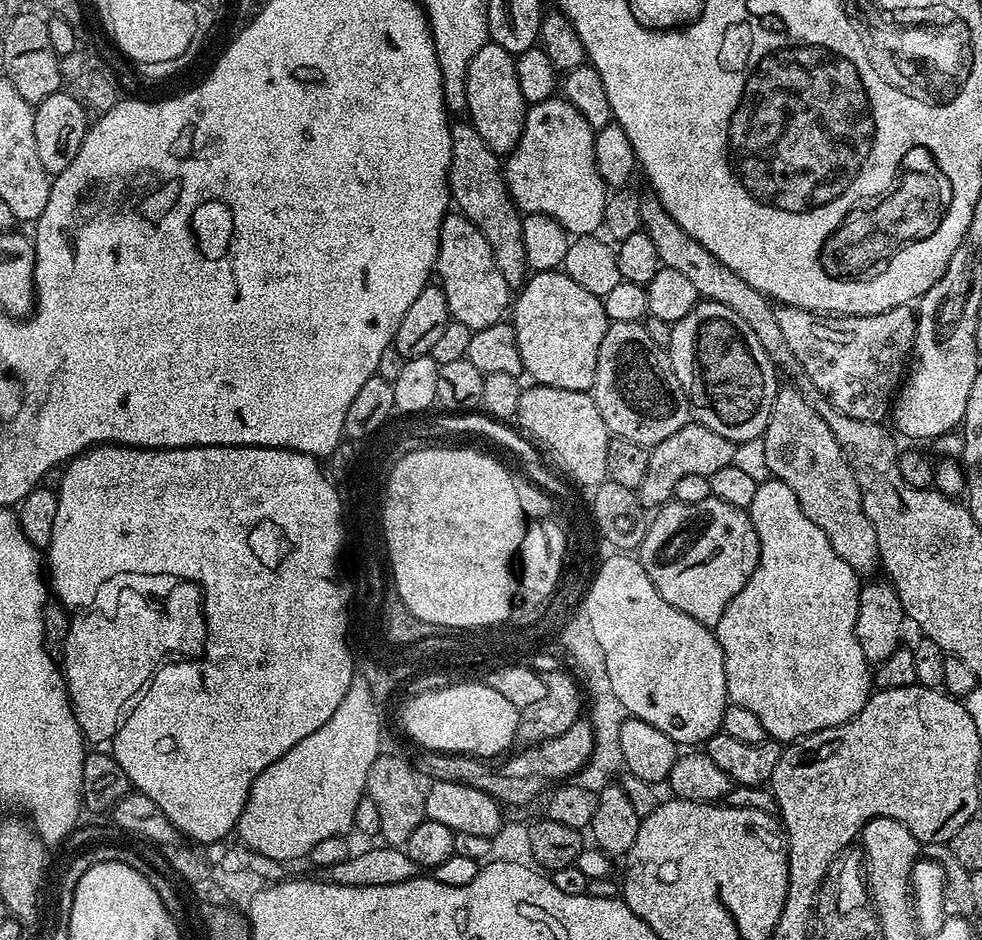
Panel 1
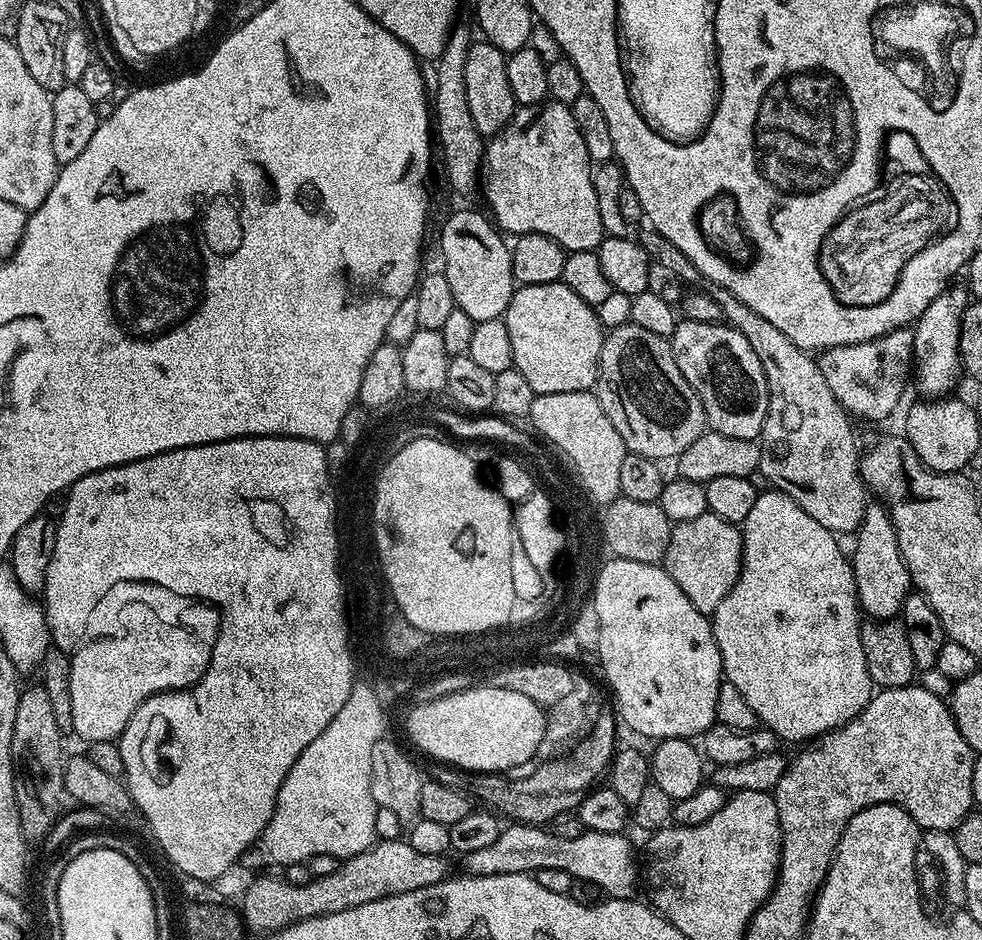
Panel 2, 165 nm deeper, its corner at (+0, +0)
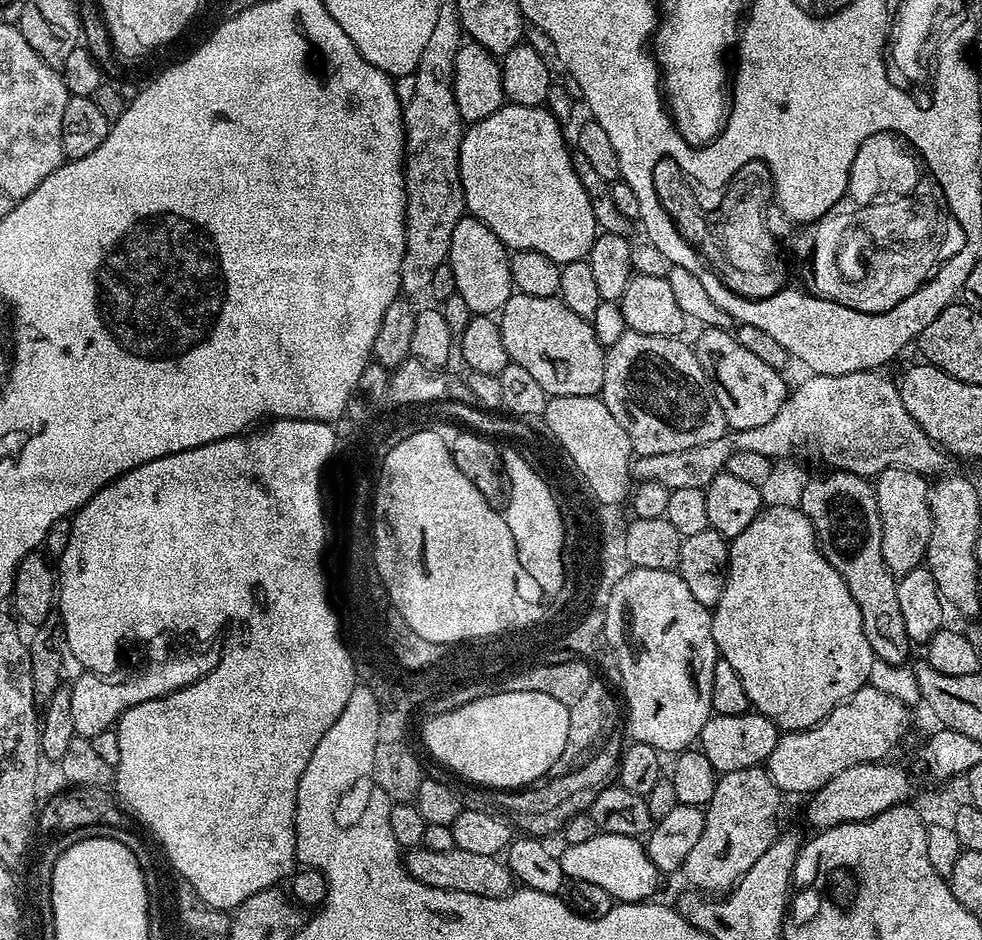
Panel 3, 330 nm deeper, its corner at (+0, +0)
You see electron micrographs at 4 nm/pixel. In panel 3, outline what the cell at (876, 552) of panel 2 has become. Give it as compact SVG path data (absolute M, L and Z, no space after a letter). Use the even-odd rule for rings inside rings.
M888 468L875 477L874 487L878 502L878 514L882 522L882 558L889 570L892 571L892 575L899 578L908 571L921 567L928 550L930 530L932 529L930 484L917 472L901 468Z

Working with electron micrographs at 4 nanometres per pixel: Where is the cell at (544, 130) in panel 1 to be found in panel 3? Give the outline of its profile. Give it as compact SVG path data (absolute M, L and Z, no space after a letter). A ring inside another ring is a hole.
M508 102L504 107L500 108L494 114L490 114L490 118L482 118L478 122L468 124L464 130L464 137L460 143L460 177L462 178L462 190L464 191L464 207L467 215L480 220L494 233L494 235L502 241L504 247L509 250L521 252L522 250L534 250L538 254L546 254L546 258L550 258L555 264L569 264L575 260L585 259L590 250L590 246L596 241L598 235L598 227L595 222L594 213L590 208L590 198L587 197L586 190L583 189L582 182L578 180L572 165L572 152L570 144L564 141L564 132L561 121L557 120L547 107L541 106L518 106L517 104Z

